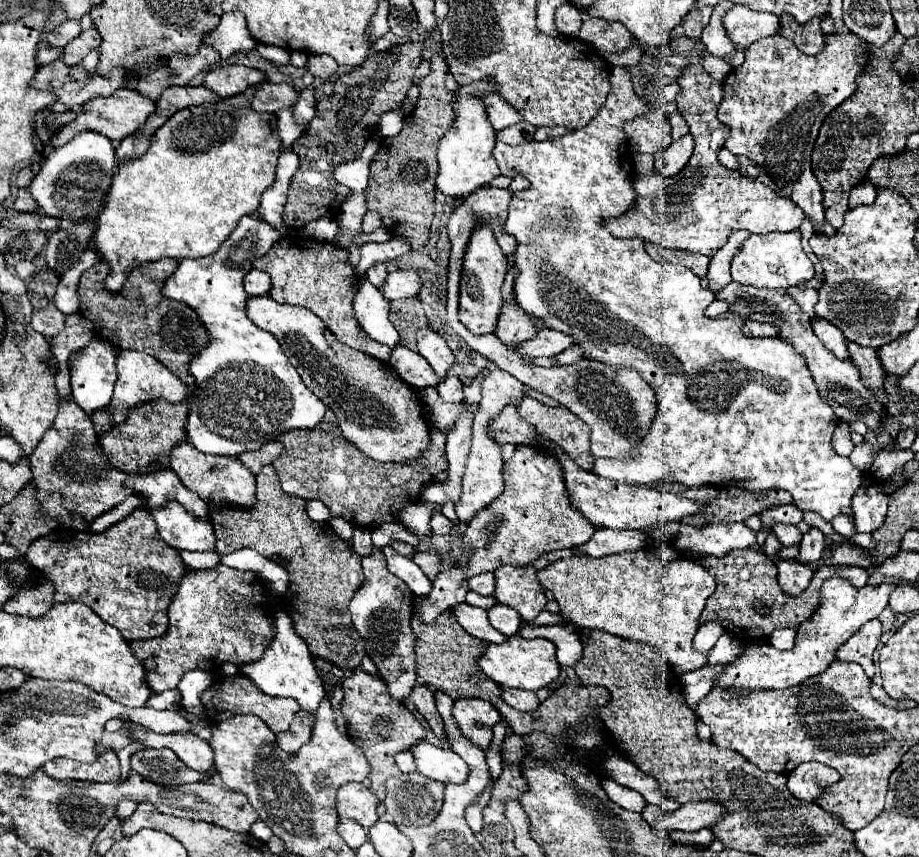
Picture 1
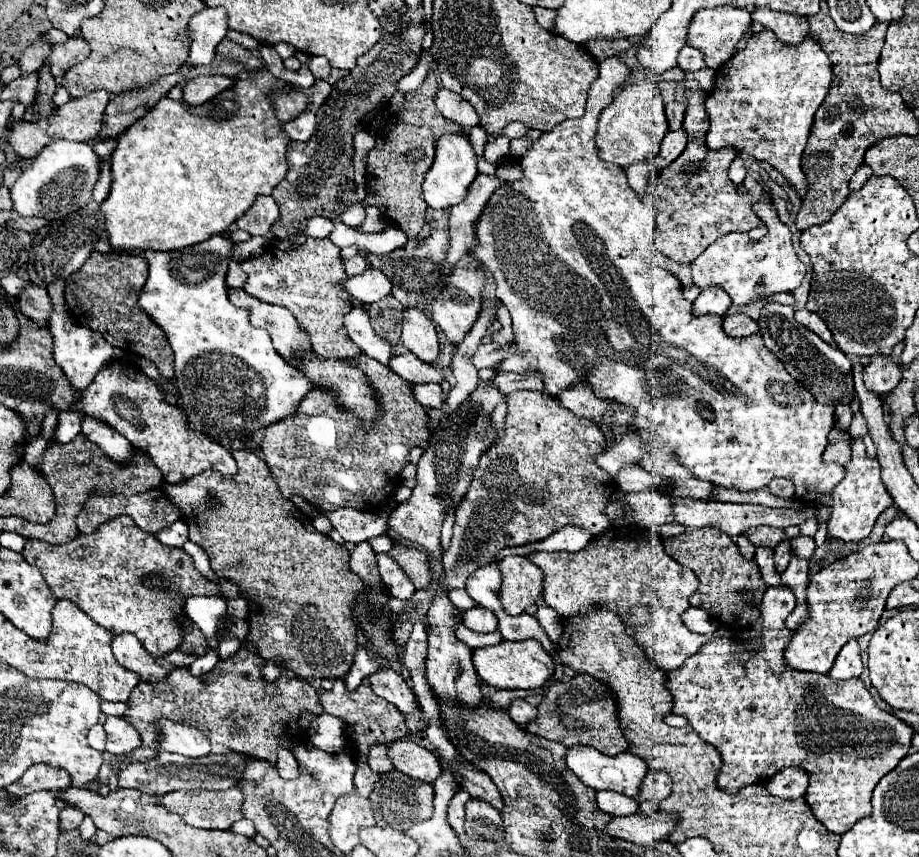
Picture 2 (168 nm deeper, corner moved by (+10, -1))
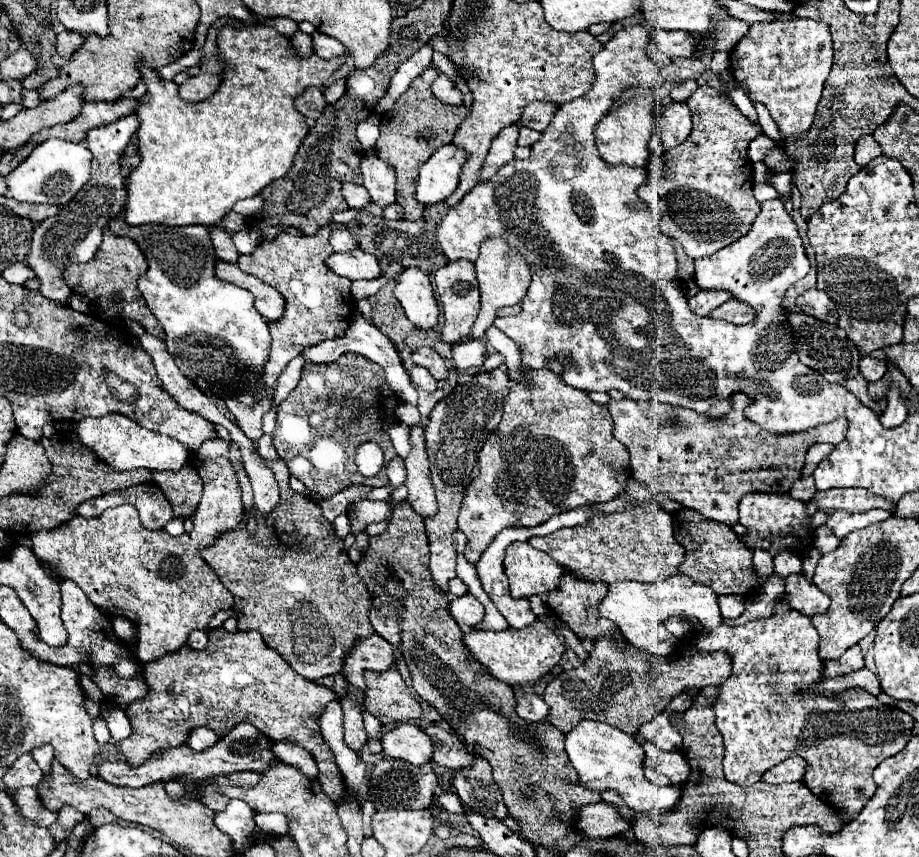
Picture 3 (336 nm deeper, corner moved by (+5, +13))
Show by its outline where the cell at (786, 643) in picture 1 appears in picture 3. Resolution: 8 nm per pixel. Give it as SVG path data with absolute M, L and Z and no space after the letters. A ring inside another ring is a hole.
M802 572L790 574L786 578L786 596L790 606L808 618L826 612L830 606L830 598L816 584L812 584Z

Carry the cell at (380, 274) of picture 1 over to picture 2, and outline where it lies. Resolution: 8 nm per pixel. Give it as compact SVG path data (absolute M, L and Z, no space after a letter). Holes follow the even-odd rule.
M355 254L353 258L349 258L349 260L343 262L343 268L345 268L345 272L349 276L353 276L353 274L361 274L367 268L367 262L365 262L365 258L361 254Z

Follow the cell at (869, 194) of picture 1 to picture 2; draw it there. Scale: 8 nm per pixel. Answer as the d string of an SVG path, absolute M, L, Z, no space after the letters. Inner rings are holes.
M861 164L861 166L859 166L859 170L853 174L853 178L851 178L851 182L849 182L849 190L851 190L851 192L859 190L859 188L869 180L869 176L871 176L871 174L873 174L873 170L871 170L869 166Z

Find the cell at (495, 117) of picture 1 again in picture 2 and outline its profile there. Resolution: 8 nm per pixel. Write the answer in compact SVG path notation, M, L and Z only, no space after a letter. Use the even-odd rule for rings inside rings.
M439 88L437 94L435 94L435 106L447 120L457 122L465 130L479 124L479 116L477 116L475 108L455 92Z

